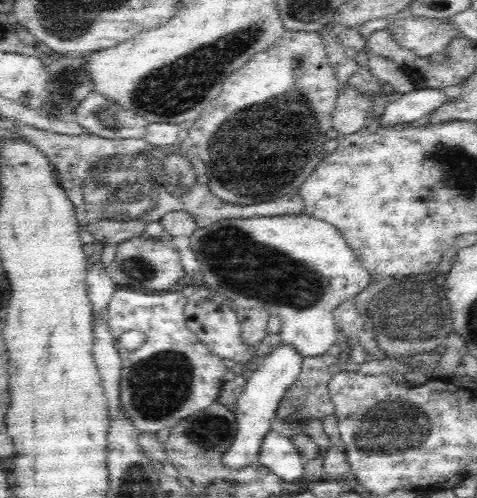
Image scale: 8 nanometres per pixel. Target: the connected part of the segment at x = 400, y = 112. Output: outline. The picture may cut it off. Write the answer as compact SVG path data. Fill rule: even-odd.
M416 89L394 97L380 116L381 128L393 128L396 124L409 124L420 120L436 108L440 108L450 97L440 90Z

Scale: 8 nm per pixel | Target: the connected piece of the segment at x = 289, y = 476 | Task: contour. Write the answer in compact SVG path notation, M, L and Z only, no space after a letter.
M270 428L262 441L256 461L282 482L306 482L301 454L286 433Z

